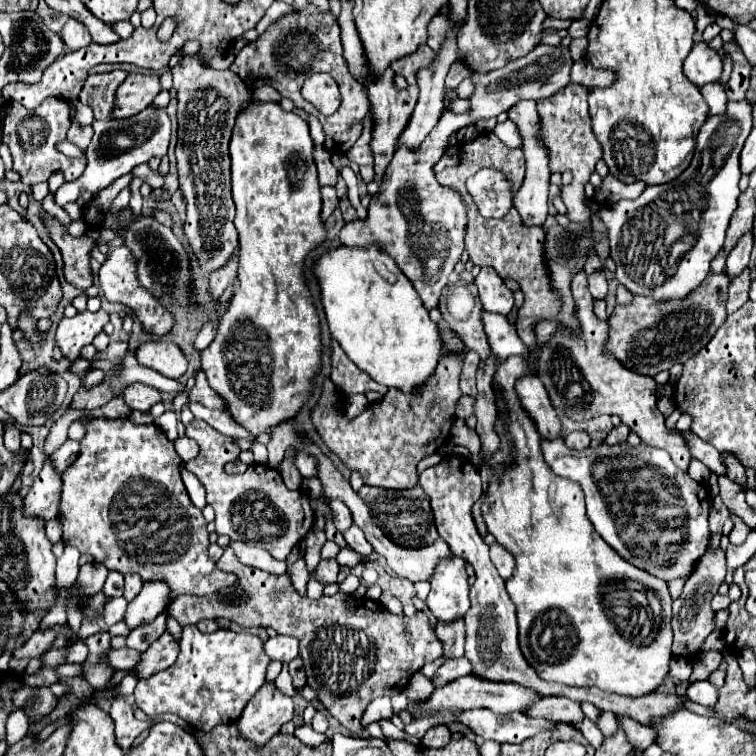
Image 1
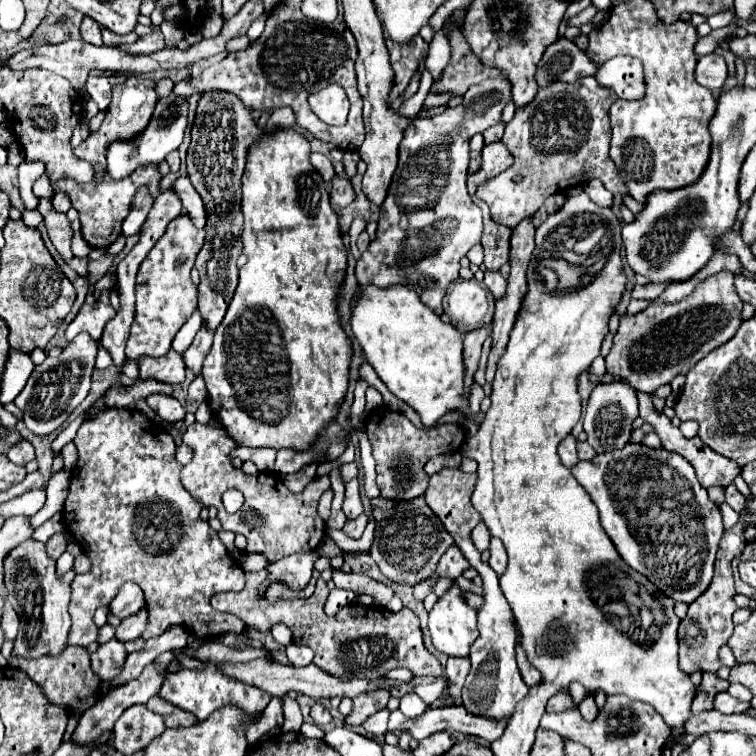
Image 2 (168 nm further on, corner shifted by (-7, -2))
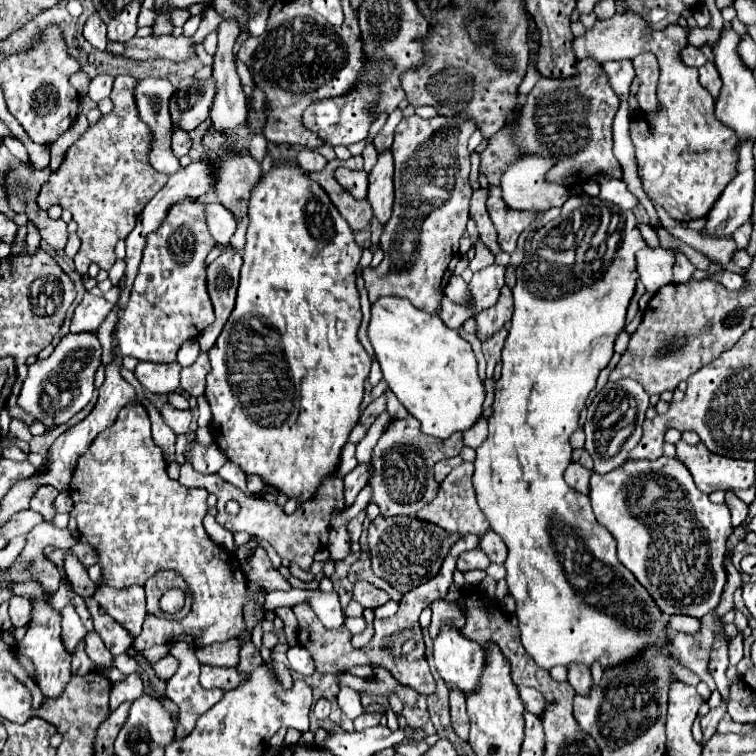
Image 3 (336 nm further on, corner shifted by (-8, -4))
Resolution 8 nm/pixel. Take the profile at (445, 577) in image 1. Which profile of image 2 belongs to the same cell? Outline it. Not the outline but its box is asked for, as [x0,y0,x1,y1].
[429,586,479,658]

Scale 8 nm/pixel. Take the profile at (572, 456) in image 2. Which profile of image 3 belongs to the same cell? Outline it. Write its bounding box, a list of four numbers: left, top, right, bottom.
[564,462,590,494]

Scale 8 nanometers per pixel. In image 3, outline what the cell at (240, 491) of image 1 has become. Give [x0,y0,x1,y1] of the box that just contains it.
[180,460,344,572]

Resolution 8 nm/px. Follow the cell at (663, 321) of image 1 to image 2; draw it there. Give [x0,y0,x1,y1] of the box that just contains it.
[605,272,743,394]

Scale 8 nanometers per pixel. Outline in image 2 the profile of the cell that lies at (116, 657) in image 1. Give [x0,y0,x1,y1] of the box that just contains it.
[91,640,127,682]

